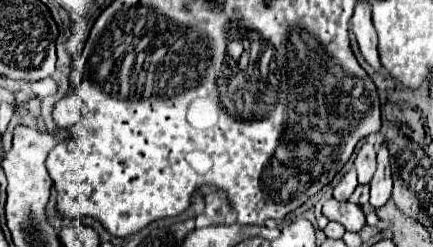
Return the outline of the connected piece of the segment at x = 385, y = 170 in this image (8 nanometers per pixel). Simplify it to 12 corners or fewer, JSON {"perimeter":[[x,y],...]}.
{"perimeter":[[381,146],[377,172],[369,184],[369,202],[381,208],[391,198],[387,146]]}

